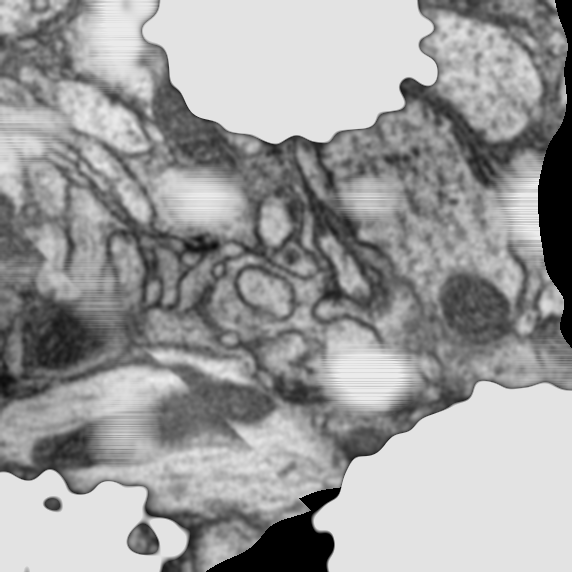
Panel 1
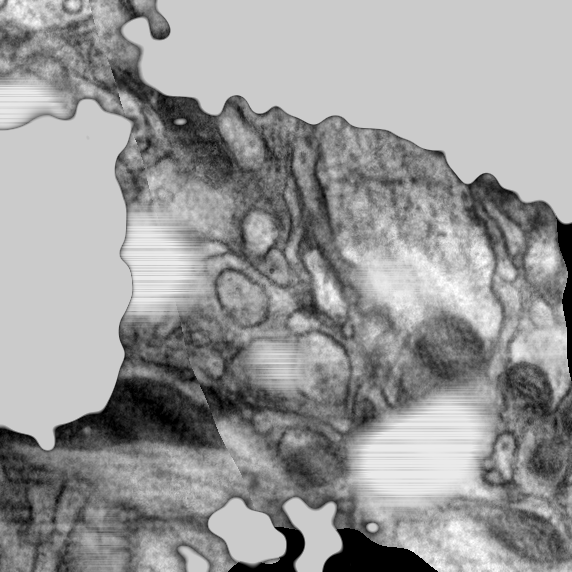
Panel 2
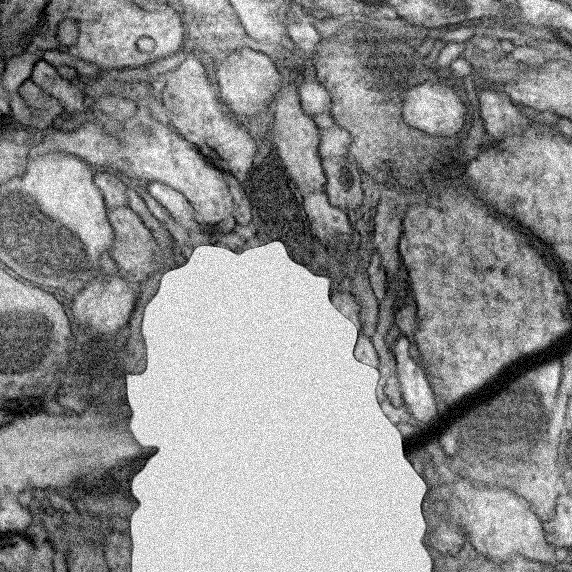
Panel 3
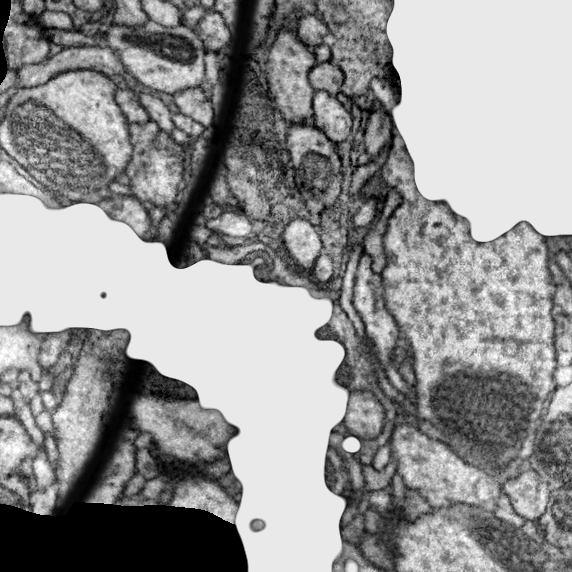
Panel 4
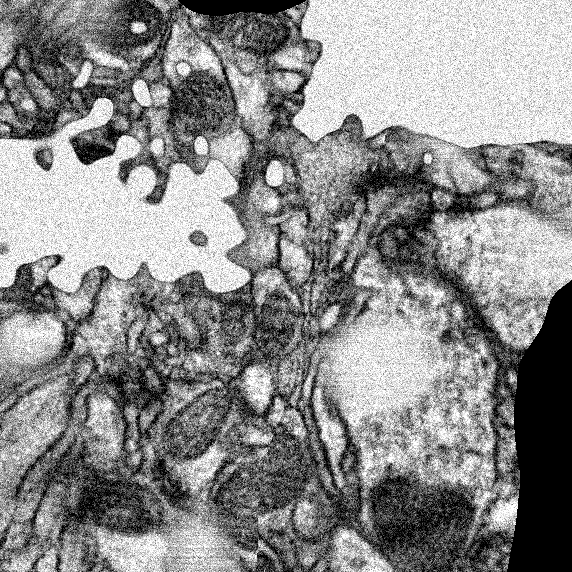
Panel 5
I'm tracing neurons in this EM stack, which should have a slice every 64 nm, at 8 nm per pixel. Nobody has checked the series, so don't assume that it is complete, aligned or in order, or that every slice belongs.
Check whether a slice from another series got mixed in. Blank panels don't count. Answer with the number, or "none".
none

